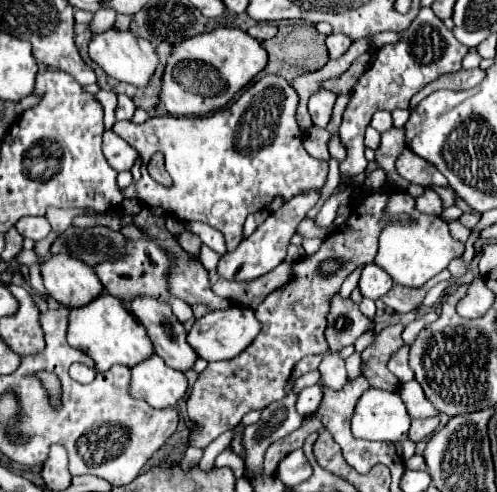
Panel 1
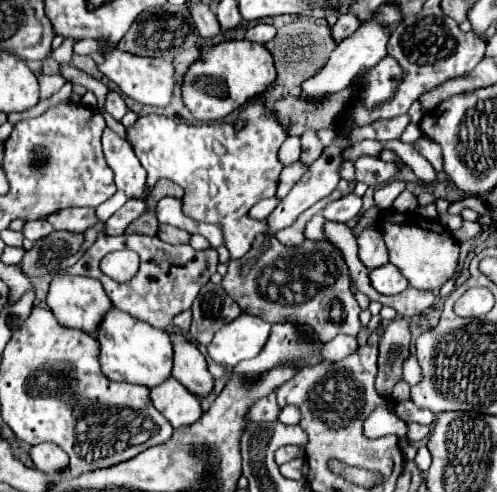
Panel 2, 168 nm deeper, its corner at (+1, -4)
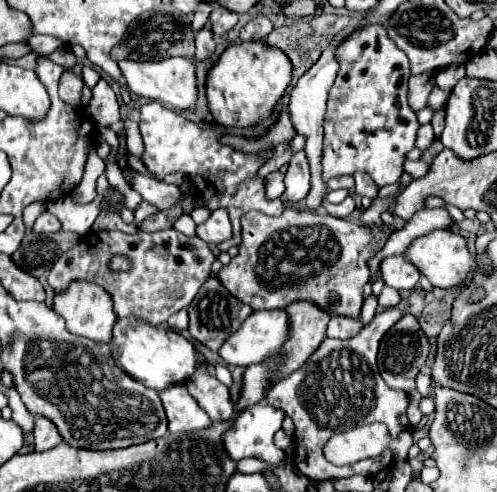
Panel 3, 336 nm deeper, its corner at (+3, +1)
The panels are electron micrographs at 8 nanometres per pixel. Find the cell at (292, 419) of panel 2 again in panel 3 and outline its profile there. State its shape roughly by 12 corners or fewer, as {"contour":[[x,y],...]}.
{"contour":[[260,402],[240,412],[224,434],[236,462],[258,456],[272,466],[284,460],[272,436],[284,412]]}

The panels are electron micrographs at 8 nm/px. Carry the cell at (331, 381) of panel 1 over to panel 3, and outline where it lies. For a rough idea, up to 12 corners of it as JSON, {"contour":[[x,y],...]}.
{"contour":[[332,316],[328,338],[346,340],[358,334],[360,320]]}

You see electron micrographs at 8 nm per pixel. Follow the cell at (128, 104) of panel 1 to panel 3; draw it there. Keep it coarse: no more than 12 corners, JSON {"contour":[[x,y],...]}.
{"contour":[[106,80],[94,86],[86,114],[96,126],[120,122],[118,100]]}

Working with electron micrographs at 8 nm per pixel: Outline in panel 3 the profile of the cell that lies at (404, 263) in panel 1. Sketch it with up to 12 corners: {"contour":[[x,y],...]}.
{"contour":[[448,228],[412,240],[404,256],[438,288],[464,284],[476,260]]}

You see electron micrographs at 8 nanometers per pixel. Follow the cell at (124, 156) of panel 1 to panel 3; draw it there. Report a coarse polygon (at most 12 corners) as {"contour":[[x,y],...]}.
{"contour":[[122,168],[132,190],[146,202],[168,210],[182,200],[192,212],[192,198],[182,198],[174,184],[158,182],[136,170]]}

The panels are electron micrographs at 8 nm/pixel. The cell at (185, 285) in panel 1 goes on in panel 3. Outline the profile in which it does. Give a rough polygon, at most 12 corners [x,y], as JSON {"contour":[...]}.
{"contour":[[216,276],[188,306],[190,334],[210,350],[252,314]]}

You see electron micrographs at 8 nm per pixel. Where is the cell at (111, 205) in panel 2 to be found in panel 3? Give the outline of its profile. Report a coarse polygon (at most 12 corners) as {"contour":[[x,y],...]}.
{"contour":[[70,196],[46,204],[62,230],[86,234],[106,204]]}

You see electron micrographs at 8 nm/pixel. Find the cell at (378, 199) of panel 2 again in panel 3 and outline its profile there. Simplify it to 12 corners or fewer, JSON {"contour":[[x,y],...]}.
{"contour":[[386,28],[338,48],[322,180],[400,182],[420,128]]}

